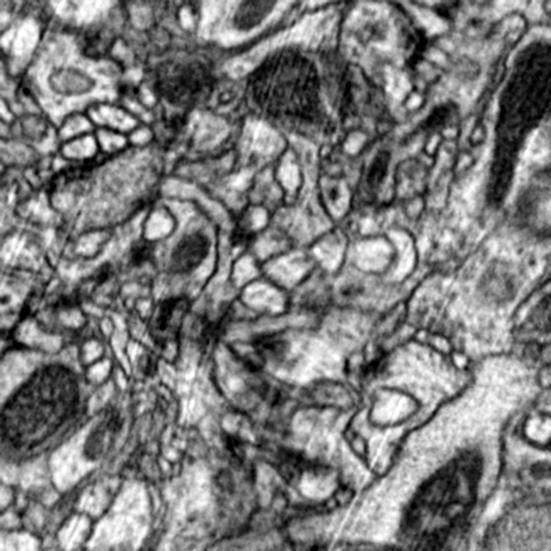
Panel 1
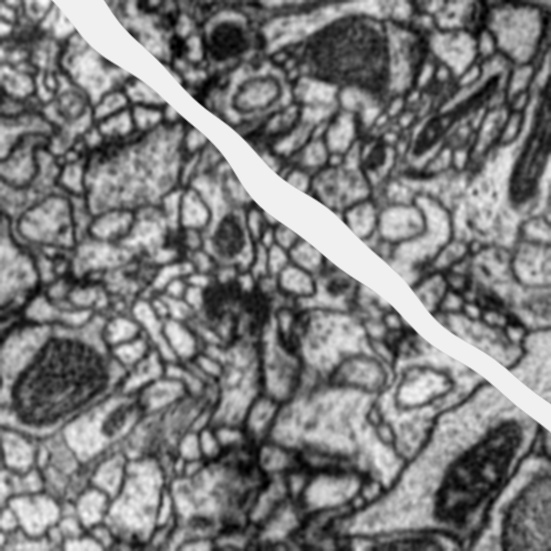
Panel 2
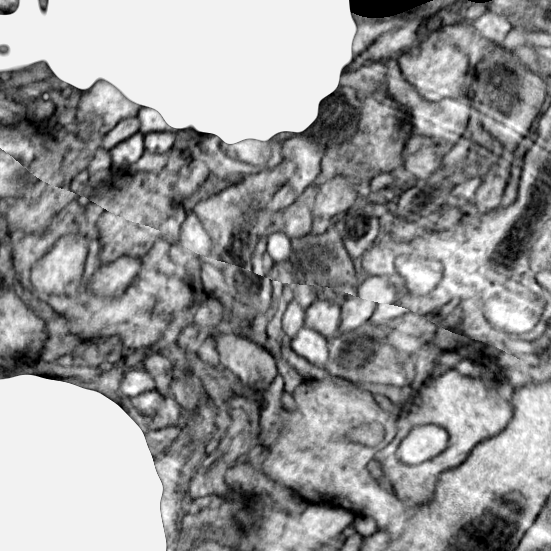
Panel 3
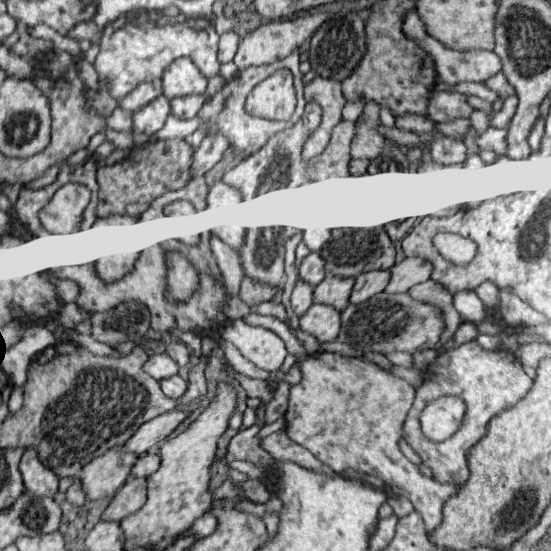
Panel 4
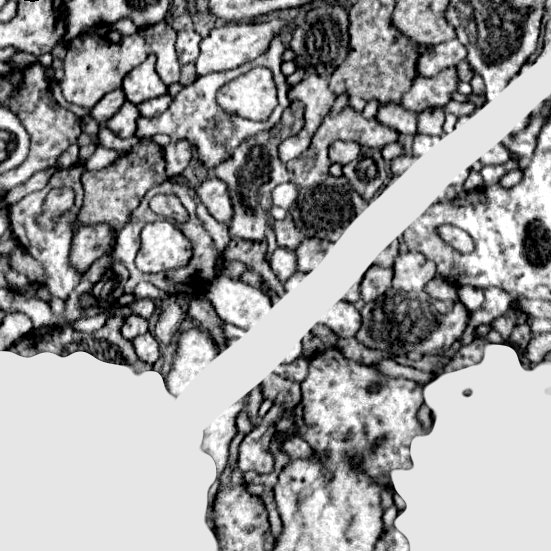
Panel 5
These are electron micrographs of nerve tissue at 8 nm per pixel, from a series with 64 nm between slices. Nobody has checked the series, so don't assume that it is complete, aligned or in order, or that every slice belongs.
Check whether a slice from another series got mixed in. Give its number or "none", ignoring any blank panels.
none

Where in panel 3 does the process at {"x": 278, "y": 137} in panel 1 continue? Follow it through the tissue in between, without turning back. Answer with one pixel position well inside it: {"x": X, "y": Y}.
{"x": 307, "y": 155}

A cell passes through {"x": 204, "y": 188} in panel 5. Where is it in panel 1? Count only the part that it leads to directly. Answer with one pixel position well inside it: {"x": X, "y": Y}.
{"x": 158, "y": 225}

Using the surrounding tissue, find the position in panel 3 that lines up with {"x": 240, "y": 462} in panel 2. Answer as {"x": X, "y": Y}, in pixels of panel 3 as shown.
{"x": 244, "y": 496}

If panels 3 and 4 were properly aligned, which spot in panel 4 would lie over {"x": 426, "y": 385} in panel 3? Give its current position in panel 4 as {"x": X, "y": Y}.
{"x": 439, "y": 354}

